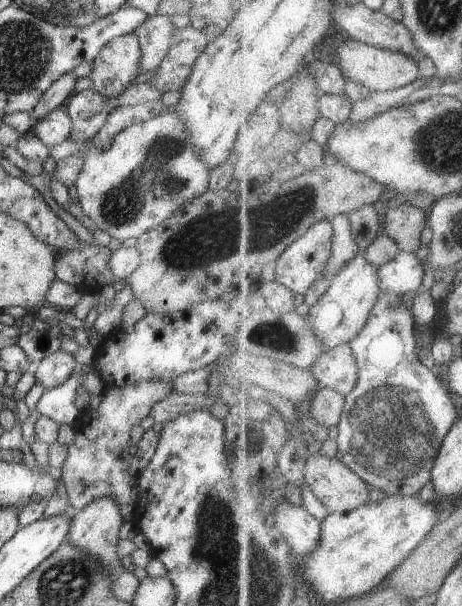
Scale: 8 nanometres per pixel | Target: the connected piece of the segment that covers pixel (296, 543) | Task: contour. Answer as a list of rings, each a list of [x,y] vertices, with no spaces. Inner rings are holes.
[[[289,500],[280,502],[274,514],[273,523],[290,541],[291,548],[298,557],[305,557],[321,545],[323,522],[310,514],[303,505]]]

